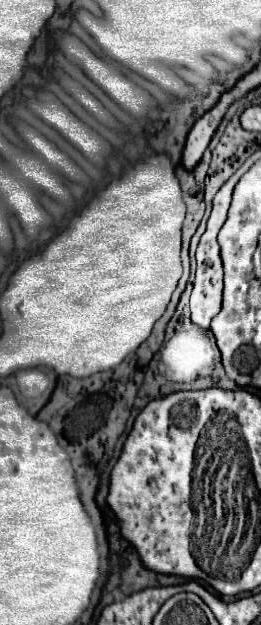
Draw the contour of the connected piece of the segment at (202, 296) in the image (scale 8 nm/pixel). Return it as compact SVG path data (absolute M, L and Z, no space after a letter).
M213 208L207 230L201 236L199 248L197 248L197 274L195 274L195 284L191 292L191 322L197 324L199 328L209 328L211 318L221 310L221 290L223 290L223 264L219 258L219 244L217 244L217 232L221 230L223 222L227 220L227 210L229 208Z

